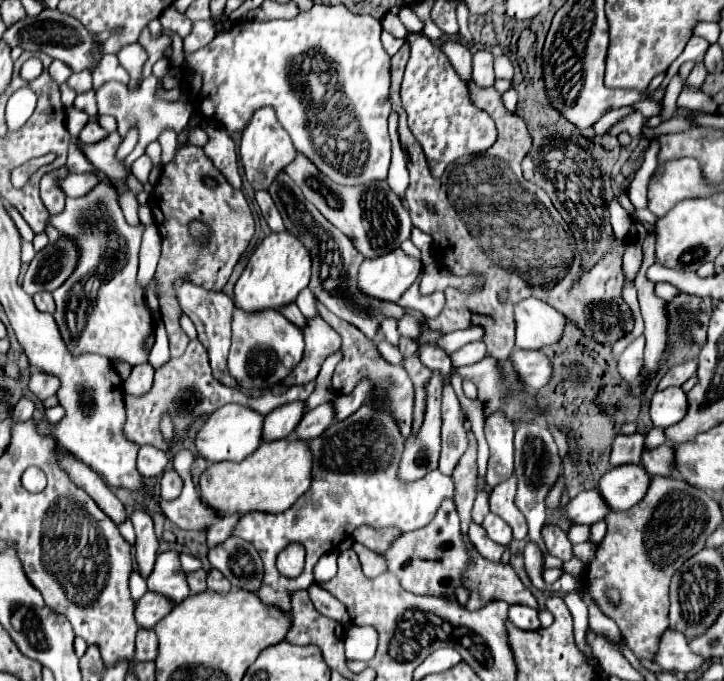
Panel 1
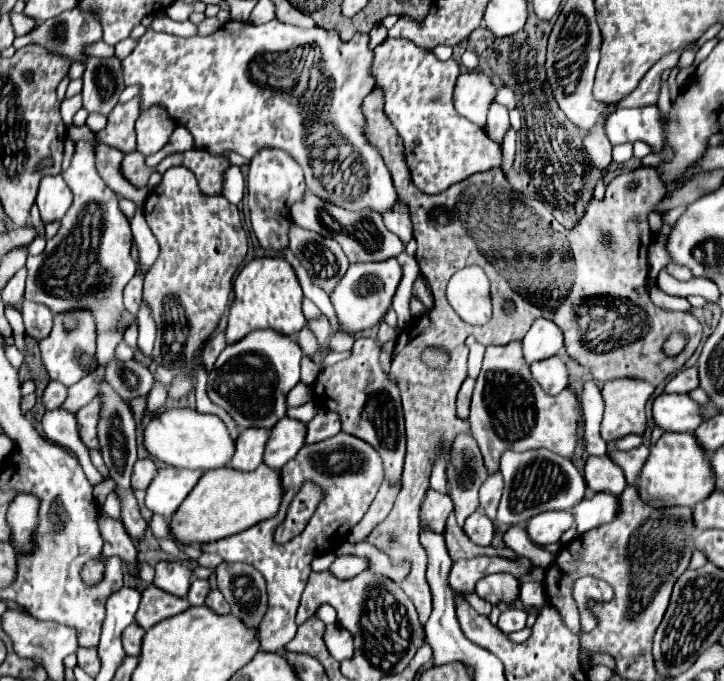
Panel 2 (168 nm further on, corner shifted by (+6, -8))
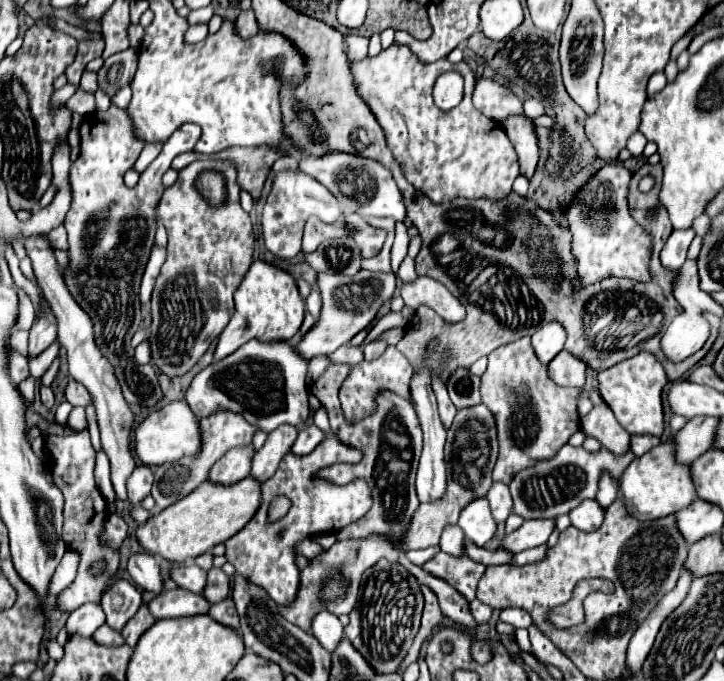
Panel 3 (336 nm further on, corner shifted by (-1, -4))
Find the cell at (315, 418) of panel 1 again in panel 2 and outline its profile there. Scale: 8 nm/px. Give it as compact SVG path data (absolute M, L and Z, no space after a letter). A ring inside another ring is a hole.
M294 418L280 420L280 424L276 424L272 428L272 436L270 436L266 452L264 452L264 462L270 468L280 470L304 446L304 436L306 436L304 422L294 420Z

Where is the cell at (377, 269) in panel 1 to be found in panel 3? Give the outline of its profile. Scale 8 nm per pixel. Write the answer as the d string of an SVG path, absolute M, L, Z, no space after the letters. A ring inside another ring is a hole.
M361 270L355 276L345 274L317 274L315 280L319 292L321 292L321 314L317 322L311 326L311 330L301 338L301 342L295 346L299 356L305 360L311 360L319 354L331 354L339 346L347 344L357 332L367 328L371 320L375 318L377 310L383 302L391 300L395 292L395 274L381 274L381 272L369 272Z

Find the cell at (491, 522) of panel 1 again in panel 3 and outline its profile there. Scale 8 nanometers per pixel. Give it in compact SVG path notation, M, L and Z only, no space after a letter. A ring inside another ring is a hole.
M487 498L471 500L471 504L467 504L467 508L459 514L459 526L473 544L483 546L489 542L497 530L497 524L491 516Z

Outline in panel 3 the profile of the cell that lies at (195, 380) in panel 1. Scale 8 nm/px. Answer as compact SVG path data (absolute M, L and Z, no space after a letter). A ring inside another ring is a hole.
M73 408L69 418L67 418L67 424L71 430L79 432L83 428L87 428L87 420L85 420L85 408Z

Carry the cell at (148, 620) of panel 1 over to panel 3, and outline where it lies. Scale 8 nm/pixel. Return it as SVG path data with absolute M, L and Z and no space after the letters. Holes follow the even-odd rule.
M183 588L165 590L149 602L149 610L155 618L181 618L209 612L209 602L201 594L187 592Z

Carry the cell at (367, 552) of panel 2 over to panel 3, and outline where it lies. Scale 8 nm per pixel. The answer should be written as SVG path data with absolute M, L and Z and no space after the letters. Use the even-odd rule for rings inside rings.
M431 546L431 548L425 548L425 550L411 550L411 552L409 552L409 560L421 566L421 564L425 564L427 560L431 560L437 552L439 552L437 546Z

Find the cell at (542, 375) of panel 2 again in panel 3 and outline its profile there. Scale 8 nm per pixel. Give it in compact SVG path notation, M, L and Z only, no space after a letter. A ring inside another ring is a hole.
M561 350L551 362L549 362L549 374L551 378L561 386L571 388L583 388L585 386L585 370L587 366L583 360L575 358L571 352Z

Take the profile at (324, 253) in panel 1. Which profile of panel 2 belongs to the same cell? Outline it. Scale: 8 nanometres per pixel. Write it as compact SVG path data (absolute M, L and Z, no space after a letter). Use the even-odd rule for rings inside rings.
M290 222L288 240L294 256L308 270L312 284L330 294L348 270L348 258L340 244L318 232L308 232L308 228L300 228L296 222Z

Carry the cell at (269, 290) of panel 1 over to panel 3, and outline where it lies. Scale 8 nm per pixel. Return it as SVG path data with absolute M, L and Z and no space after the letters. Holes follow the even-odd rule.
M255 260L235 292L235 312L219 336L213 356L215 360L223 360L253 338L261 342L273 342L273 340L289 342L297 334L303 322L303 314L305 314L305 302L299 296L293 276L271 264Z

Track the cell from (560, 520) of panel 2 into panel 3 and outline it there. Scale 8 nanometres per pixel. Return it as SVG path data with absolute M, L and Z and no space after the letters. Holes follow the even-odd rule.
M529 520L529 522L523 522L521 528L517 528L515 532L507 534L501 540L501 548L511 552L511 554L519 554L523 550L543 546L543 544L547 544L549 534L553 532L553 528L555 528L553 520Z

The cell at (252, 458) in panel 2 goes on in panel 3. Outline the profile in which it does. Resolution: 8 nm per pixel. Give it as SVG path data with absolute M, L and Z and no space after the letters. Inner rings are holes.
M253 446L247 448L233 448L231 452L227 452L221 460L217 460L207 476L209 482L213 484L235 484L243 478L249 476L251 470L251 458L253 458L255 450Z

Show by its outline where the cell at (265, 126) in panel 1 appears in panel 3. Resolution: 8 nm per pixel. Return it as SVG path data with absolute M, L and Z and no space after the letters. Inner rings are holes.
M281 172L273 182L273 190L263 208L263 238L267 250L279 258L293 258L301 252L301 236L305 222L317 216L325 224L333 224L343 216L339 200L317 180L311 180L305 172Z

